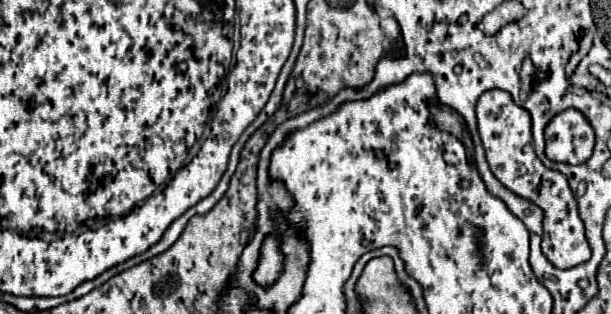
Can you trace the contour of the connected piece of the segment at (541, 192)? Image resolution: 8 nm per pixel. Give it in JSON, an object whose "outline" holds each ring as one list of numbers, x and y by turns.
{"outline":[[490,89,480,95,476,105,478,131,486,147,486,159,492,173,516,195,530,199,544,209,544,239,542,251,548,261,560,269,576,267,590,259,590,247,584,237,584,223,578,215,574,193,560,171,548,169,532,149,532,123,530,113,516,105,512,95,502,89]]}

